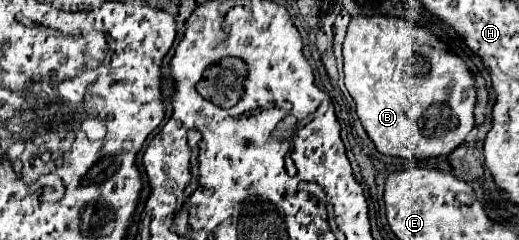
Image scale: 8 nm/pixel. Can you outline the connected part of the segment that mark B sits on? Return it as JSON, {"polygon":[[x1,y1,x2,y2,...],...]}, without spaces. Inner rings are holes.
{"polygon":[[354,17,348,25,344,41,344,81,356,103,356,115,384,155,408,161,450,155,458,149,474,127,474,79,466,63,450,53,448,45,438,41,428,29,412,25,404,19,388,17]]}

